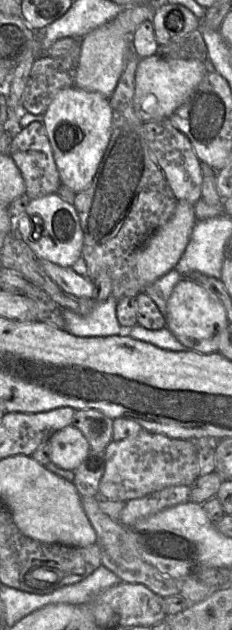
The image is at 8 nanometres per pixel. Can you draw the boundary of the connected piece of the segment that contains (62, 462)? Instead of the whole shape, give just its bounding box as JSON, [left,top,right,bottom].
[47,425,91,471]

